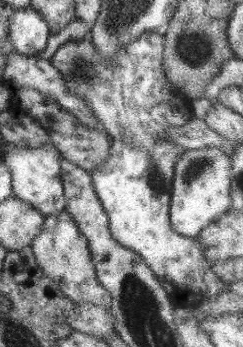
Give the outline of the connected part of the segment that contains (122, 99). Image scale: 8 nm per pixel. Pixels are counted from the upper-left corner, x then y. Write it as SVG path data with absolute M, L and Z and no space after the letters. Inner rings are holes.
M144 32L137 40L126 44L114 58L105 58L96 51L89 38L61 45L50 58L51 62L66 78L66 85L81 97L98 118L103 132L111 140L110 155L98 168L90 173L95 192L109 220L112 238L123 248L141 256L147 267L171 297L174 307L192 307L206 298L213 298L226 290L212 266L199 249L198 241L185 238L173 231L170 224L171 189L174 179L175 161L186 151L170 142L166 130L180 127L194 118L187 96L174 87L166 78L163 66L164 35L160 32Z

